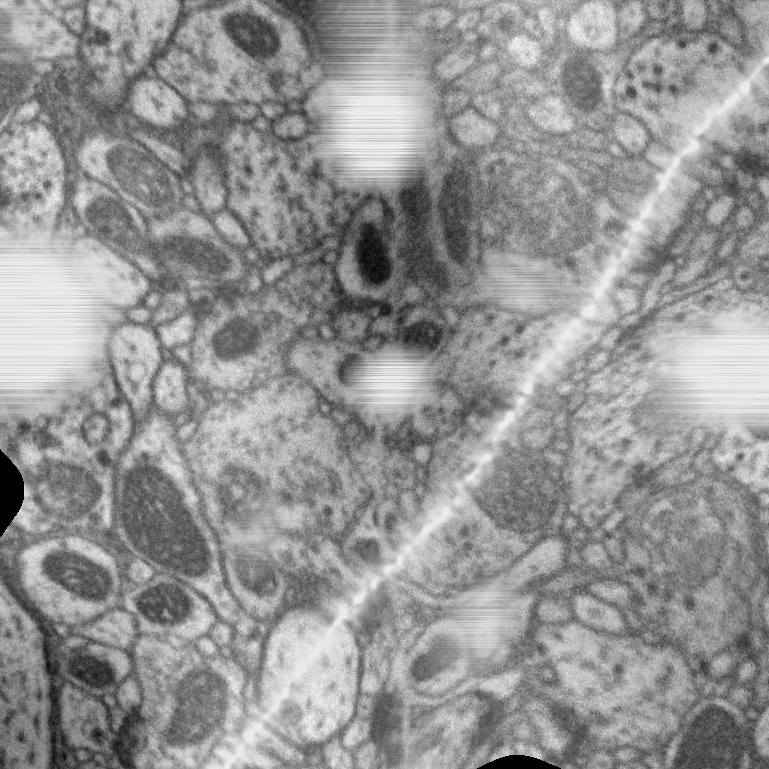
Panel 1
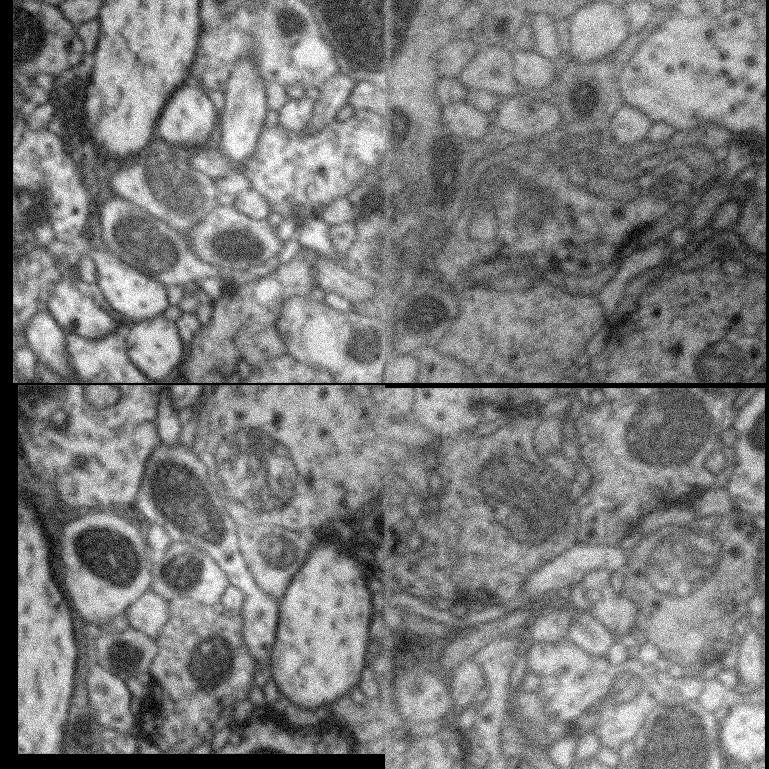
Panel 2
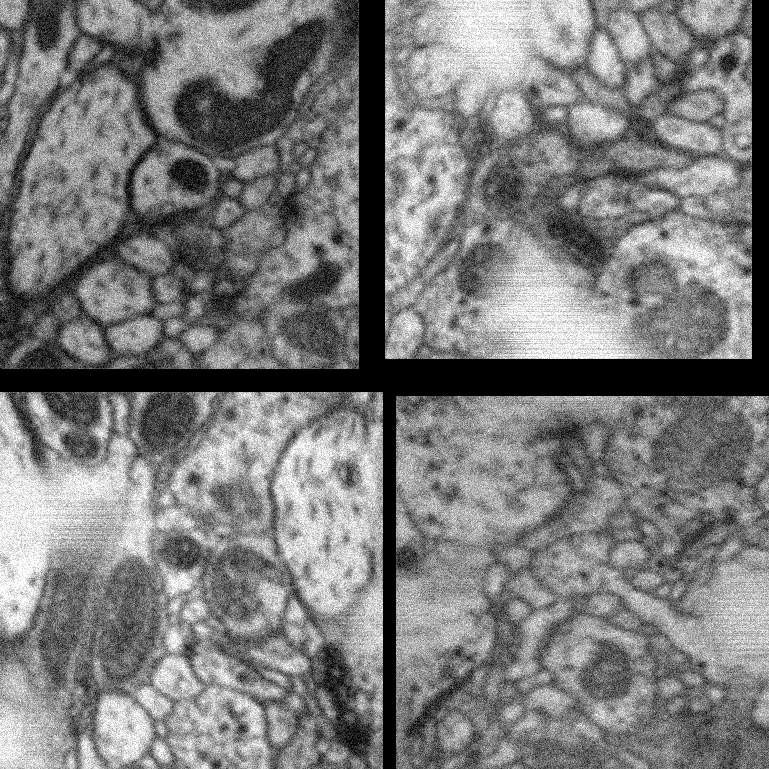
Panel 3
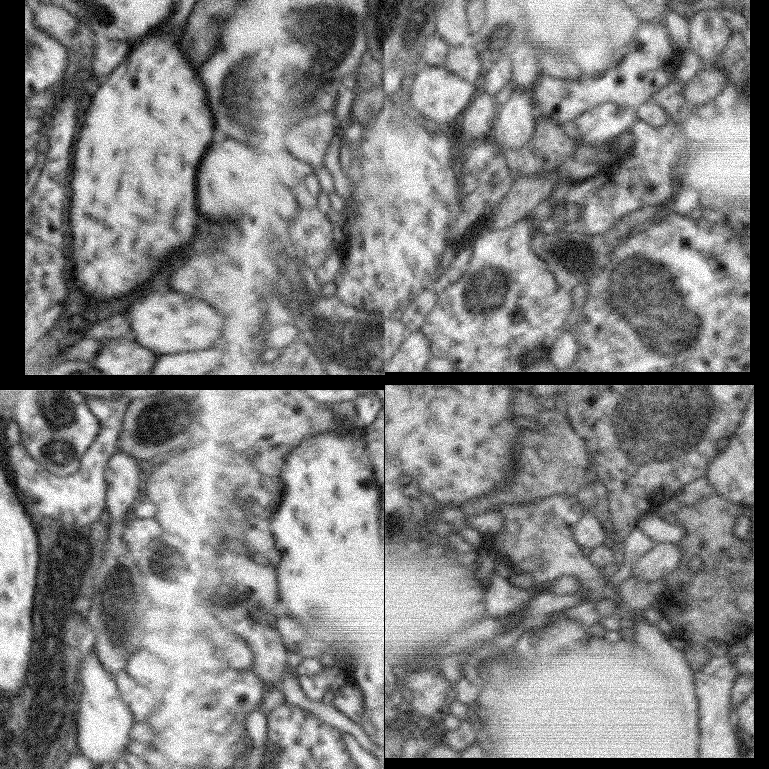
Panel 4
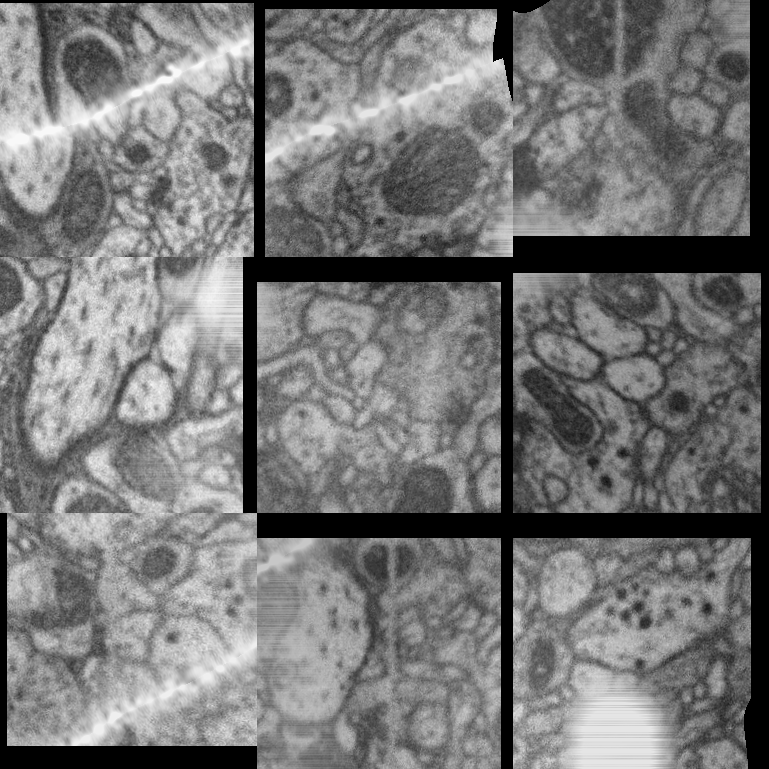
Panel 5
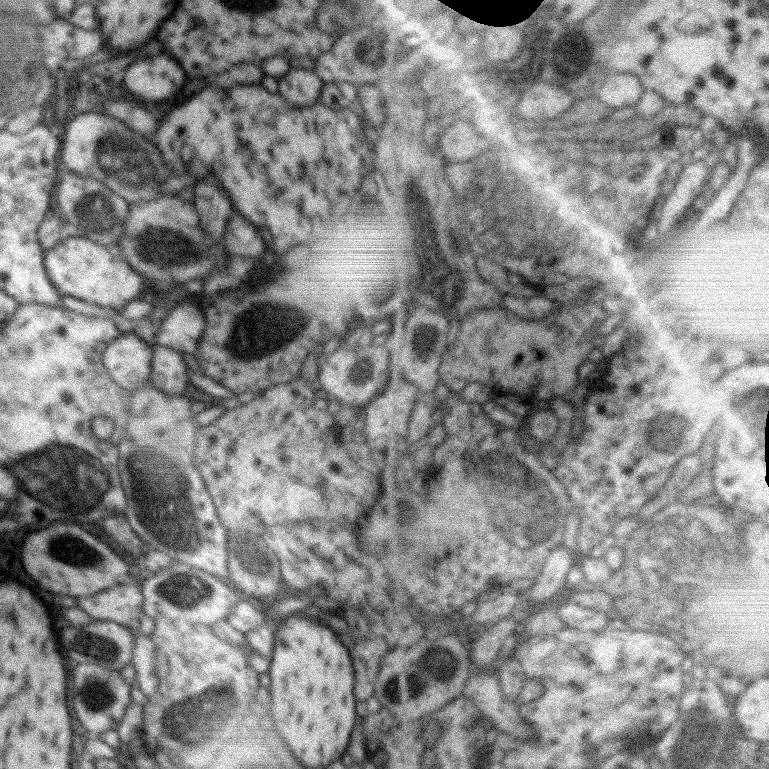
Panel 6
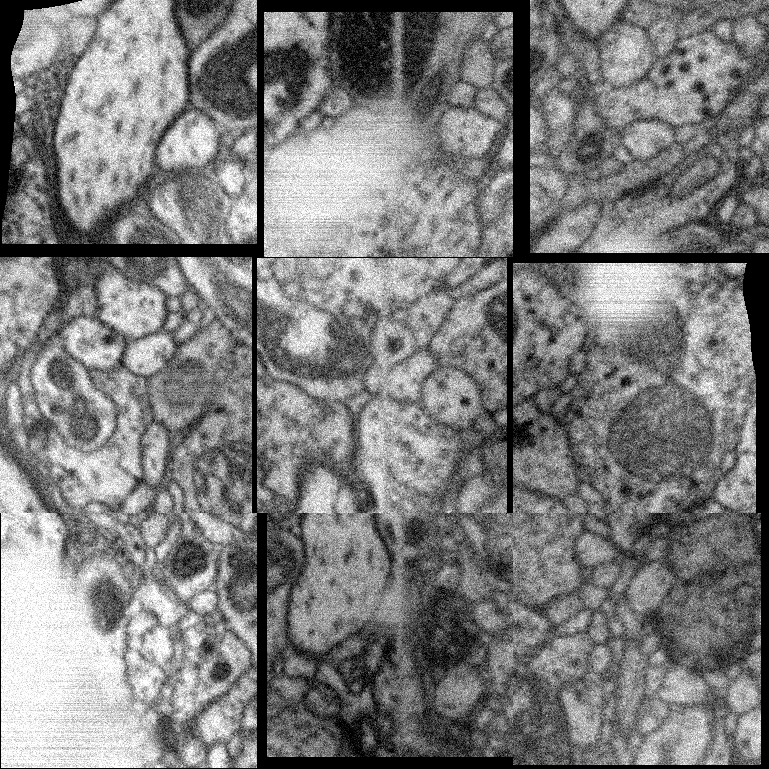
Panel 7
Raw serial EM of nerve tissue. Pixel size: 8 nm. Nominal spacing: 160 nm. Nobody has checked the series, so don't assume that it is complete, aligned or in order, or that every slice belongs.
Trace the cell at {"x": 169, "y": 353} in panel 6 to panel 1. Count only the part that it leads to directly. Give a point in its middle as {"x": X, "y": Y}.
{"x": 171, "y": 398}

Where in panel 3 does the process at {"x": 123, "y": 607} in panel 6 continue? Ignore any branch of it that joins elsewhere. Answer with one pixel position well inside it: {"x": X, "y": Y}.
{"x": 174, "y": 678}

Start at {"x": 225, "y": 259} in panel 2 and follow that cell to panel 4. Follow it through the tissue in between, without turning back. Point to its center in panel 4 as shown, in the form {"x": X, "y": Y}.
{"x": 313, "y": 236}

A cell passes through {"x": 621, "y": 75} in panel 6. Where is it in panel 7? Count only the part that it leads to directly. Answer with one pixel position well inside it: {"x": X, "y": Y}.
{"x": 647, "y": 139}

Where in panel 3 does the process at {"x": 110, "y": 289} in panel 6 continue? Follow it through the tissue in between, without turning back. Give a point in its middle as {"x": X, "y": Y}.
{"x": 114, "y": 292}

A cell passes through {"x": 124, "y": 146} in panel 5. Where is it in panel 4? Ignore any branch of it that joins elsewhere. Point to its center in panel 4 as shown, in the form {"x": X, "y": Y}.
{"x": 143, "y": 703}

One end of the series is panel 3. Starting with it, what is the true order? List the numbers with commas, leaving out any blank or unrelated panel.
3, 4, 7, 5, 2, 1, 6

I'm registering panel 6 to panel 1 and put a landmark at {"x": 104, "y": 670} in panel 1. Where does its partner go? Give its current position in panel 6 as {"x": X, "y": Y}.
{"x": 126, "y": 653}

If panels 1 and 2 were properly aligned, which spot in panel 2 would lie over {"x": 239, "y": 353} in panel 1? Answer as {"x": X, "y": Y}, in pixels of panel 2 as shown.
{"x": 246, "y": 336}

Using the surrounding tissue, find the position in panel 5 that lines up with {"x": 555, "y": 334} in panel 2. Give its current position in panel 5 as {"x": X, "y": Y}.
{"x": 312, "y": 105}

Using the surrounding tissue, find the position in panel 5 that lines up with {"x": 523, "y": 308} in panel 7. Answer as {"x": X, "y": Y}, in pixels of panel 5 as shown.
{"x": 292, "y": 70}

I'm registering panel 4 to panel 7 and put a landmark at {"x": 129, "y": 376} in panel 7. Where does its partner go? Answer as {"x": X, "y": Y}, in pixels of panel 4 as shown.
{"x": 112, "y": 394}

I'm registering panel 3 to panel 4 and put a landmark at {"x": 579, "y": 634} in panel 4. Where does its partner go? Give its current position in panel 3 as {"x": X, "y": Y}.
{"x": 625, "y": 656}

